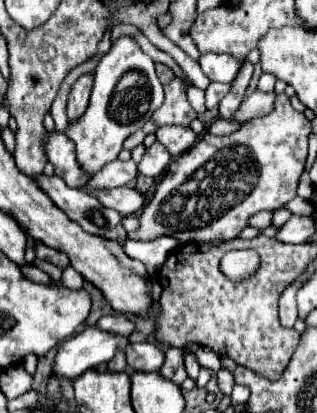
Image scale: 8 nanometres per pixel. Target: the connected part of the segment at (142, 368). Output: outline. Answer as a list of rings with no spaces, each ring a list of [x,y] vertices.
[[[131,342],[127,344],[125,354],[131,372],[157,372],[165,360],[163,350],[149,342]]]

